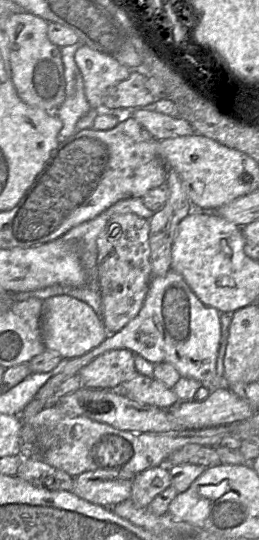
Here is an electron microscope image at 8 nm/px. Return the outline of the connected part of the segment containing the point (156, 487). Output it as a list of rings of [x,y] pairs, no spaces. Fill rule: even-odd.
[[[152,467],[134,476],[130,501],[136,506],[147,507],[169,486],[171,486],[171,477],[168,467]]]

